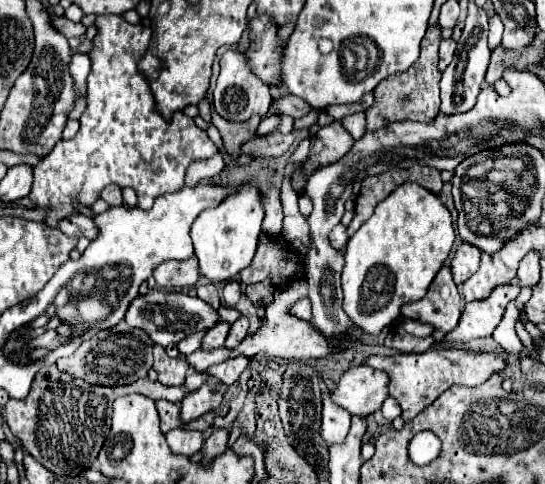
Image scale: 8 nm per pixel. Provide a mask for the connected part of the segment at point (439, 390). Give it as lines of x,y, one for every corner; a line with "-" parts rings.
431,348
423,354
395,354
395,356
373,356
367,364
385,370
391,376
389,394
399,402
405,420
413,420
421,410
433,404
447,388
455,384
479,386
489,380
491,374
507,368
507,354
501,352
473,352
467,348

